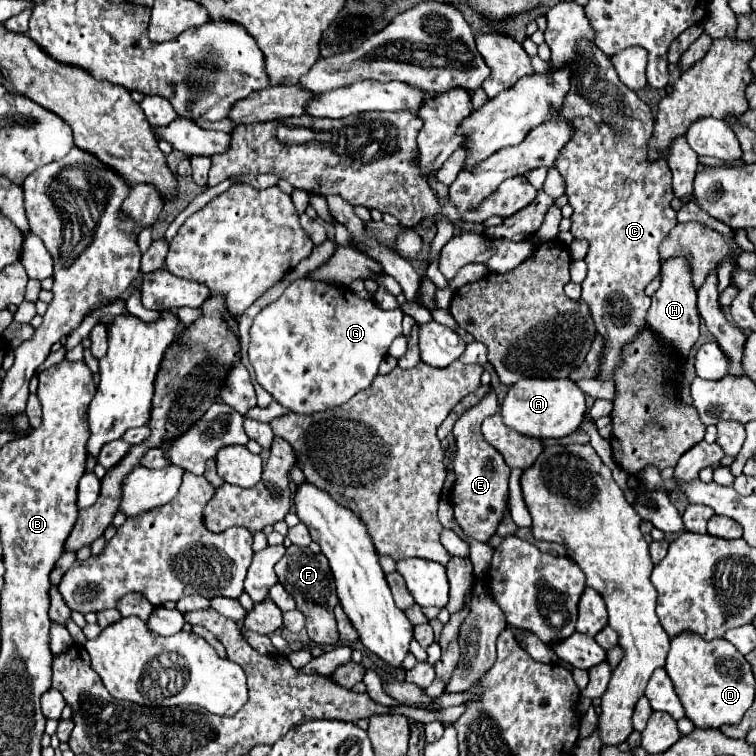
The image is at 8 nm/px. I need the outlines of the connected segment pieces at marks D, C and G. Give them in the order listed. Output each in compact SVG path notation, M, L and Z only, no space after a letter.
M681 633L673 639L671 651L665 663L667 675L679 695L685 709L685 717L699 729L719 729L723 725L735 725L753 703L755 679L751 665L743 655L725 639L703 641L695 633Z
M561 1L547 13L545 43L551 49L551 71L567 65L571 67L571 89L563 101L563 107L555 111L553 119L559 115L571 119L571 123L575 123L575 135L571 135L571 141L565 143L555 167L567 183L565 195L573 207L571 233L577 239L589 241L589 253L585 257L587 277L581 283L581 299L587 301L597 331L605 337L605 353L601 359L599 377L613 379L613 369L621 363L621 347L645 327L645 313L651 305L651 299L645 295L645 285L659 275L659 245L677 225L675 211L669 205L673 201L671 169L667 167L665 159L655 163L647 161L647 143L653 133L651 109L637 97L635 91L623 87L611 59L603 55L599 47L595 47L595 31L581 5L575 1Z
M301 279L301 281L291 283L275 303L267 305L267 307L255 317L255 321L253 321L253 325L251 325L251 343L249 343L249 349L247 349L247 357L249 357L251 367L255 369L255 379L259 381L259 385L261 385L279 405L283 405L285 409L289 409L289 411L293 411L293 413L309 415L309 413L317 413L317 411L325 411L325 409L343 405L343 403L347 403L355 393L359 393L359 391L363 391L363 389L367 389L367 387L371 385L373 377L375 377L377 371L379 371L379 363L387 357L387 351L389 351L391 341L393 341L397 335L403 335L401 319L403 319L403 311L401 311L401 309L383 311L383 309L377 307L373 301L359 299L353 291L347 291L347 289L343 289L343 287L337 287L337 285L331 285L331 283L321 283L321 281L311 281L311 279Z

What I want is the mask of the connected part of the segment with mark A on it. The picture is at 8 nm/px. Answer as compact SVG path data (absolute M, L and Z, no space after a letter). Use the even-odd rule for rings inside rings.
M519 379L501 403L507 427L535 439L559 439L579 429L585 415L585 395L571 379Z

